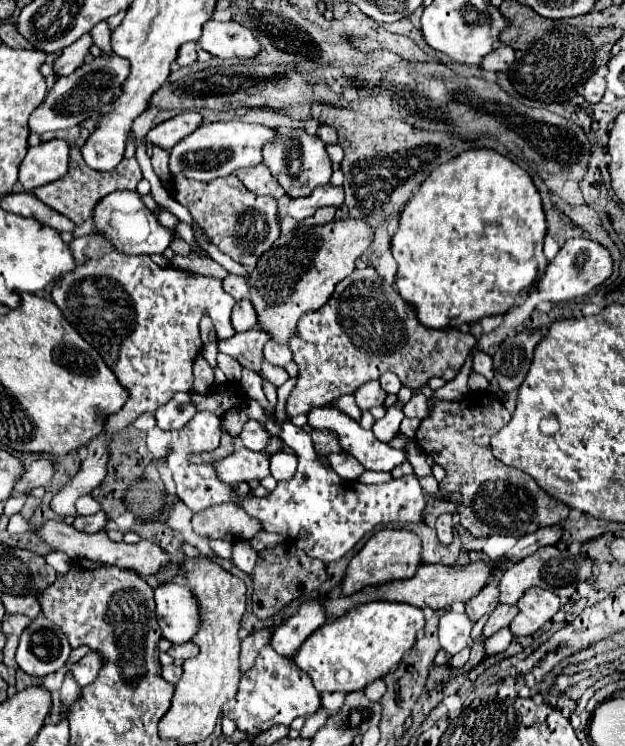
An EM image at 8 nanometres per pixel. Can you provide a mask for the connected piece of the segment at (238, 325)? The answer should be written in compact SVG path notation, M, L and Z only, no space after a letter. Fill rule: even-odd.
M242 299L234 305L232 309L232 327L236 333L242 333L242 331L250 331L250 329L256 329L258 325L258 319L256 319L256 311L250 303L250 299Z

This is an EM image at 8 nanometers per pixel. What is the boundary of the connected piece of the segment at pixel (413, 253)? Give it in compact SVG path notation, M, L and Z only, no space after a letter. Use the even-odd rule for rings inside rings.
M494 149L464 151L436 167L400 215L400 227L392 237L392 253L398 263L396 289L416 309L420 323L432 329L460 327L488 315L508 313L548 265L542 253L544 235L542 199L528 171Z

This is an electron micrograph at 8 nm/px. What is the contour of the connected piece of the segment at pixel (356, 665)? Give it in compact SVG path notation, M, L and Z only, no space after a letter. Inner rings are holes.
M374 601L348 611L338 621L324 623L300 647L294 663L308 675L312 673L314 687L324 691L360 691L376 679L386 677L400 665L404 655L416 643L416 633L424 629L422 609L408 603Z

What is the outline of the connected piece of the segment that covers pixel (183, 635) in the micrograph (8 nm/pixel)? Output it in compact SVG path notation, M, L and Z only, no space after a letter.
M162 583L154 589L156 619L170 643L186 643L198 629L198 603L190 589L180 583Z

